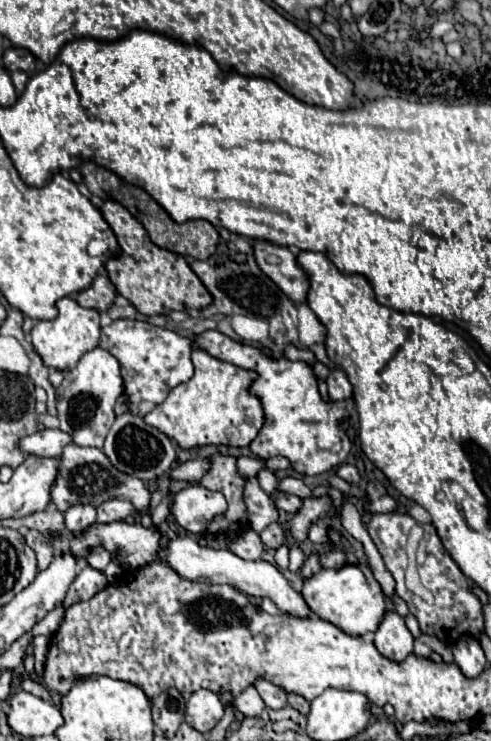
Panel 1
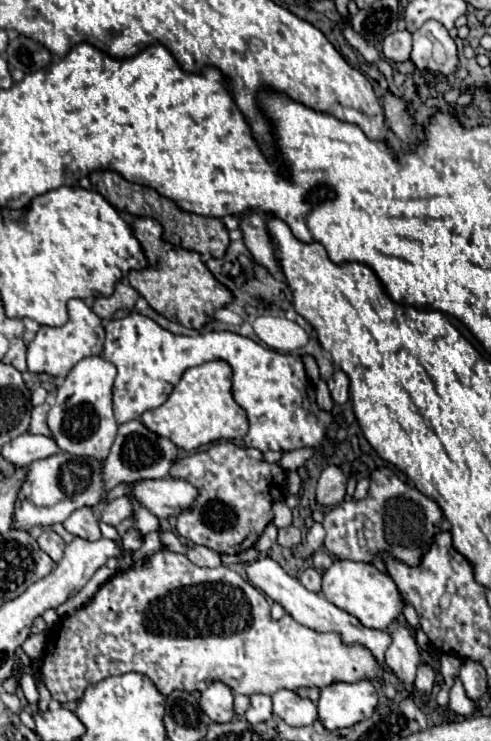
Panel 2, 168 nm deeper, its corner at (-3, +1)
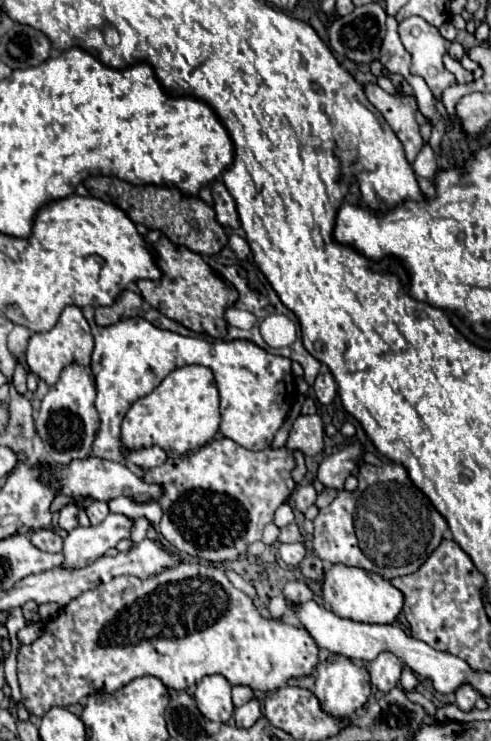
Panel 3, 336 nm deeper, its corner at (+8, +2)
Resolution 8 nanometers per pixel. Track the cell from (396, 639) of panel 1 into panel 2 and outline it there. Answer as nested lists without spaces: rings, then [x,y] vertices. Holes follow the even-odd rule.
[[[396,623],[396,627],[390,631],[390,637],[392,645],[386,649],[386,665],[400,681],[404,681],[406,687],[410,687],[414,683],[416,665],[420,661],[414,635],[406,625]]]

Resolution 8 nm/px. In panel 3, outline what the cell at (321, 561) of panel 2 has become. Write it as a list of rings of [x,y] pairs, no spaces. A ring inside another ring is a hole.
[[[295,542],[295,544],[281,544],[279,546],[279,554],[281,554],[285,564],[297,566],[305,558],[305,546],[299,544],[299,542]]]

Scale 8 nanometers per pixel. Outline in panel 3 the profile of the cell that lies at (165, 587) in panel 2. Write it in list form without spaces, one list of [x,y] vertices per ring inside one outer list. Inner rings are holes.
[[[179,564],[175,568],[163,570],[157,576],[151,576],[147,580],[139,580],[135,576],[117,576],[111,582],[99,584],[97,588],[81,594],[77,600],[71,600],[57,614],[57,618],[53,618],[51,622],[47,622],[43,626],[41,636],[33,644],[27,644],[27,646],[21,646],[19,648],[19,654],[17,654],[17,672],[19,672],[19,688],[21,688],[21,694],[23,694],[23,706],[27,708],[29,714],[41,718],[53,706],[71,706],[71,704],[83,702],[89,694],[99,694],[99,692],[113,694],[113,692],[121,690],[125,684],[129,684],[131,680],[135,680],[139,676],[157,676],[167,688],[175,688],[175,690],[187,690],[187,688],[195,686],[203,676],[209,676],[209,674],[221,674],[231,684],[247,684],[247,686],[251,686],[253,690],[259,690],[259,692],[277,690],[277,688],[285,686],[289,678],[311,674],[315,670],[317,662],[319,662],[317,660],[317,650],[319,648],[317,648],[315,640],[311,638],[311,634],[307,630],[295,628],[295,626],[289,626],[289,624],[281,624],[277,620],[265,620],[257,612],[253,600],[247,594],[243,594],[241,590],[237,590],[229,582],[229,578],[225,576],[223,570],[219,570],[215,566],[205,566],[205,564]]]

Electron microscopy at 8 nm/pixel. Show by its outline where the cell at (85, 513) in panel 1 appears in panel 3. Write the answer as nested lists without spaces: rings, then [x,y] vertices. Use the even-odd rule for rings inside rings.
[[[67,504],[67,506],[63,506],[61,510],[59,510],[59,526],[63,528],[63,530],[73,530],[79,522],[77,522],[77,514],[79,514],[79,508],[77,506],[73,506],[73,504]]]

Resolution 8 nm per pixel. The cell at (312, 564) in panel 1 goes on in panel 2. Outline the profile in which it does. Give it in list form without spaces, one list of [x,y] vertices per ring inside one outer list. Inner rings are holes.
[[[306,569],[306,571],[302,571],[302,573],[298,575],[298,579],[300,579],[300,583],[302,583],[306,589],[310,589],[310,591],[314,591],[314,593],[320,593],[322,575],[320,575],[316,569]]]

